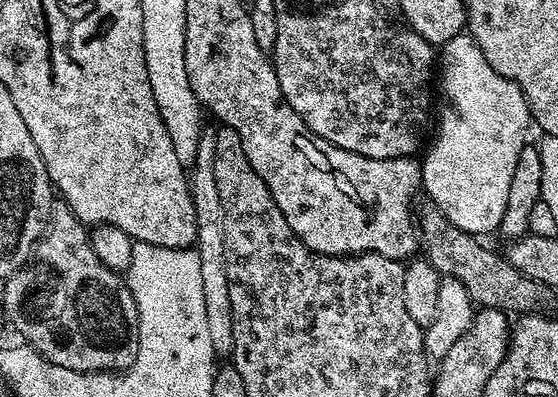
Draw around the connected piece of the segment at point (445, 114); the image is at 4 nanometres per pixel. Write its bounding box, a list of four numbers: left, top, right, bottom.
[421,32,531,236]

